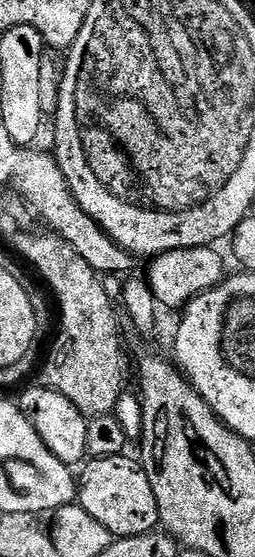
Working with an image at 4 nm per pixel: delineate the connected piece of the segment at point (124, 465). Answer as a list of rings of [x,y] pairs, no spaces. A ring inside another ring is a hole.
[[[123,455],[109,459],[92,459],[84,468],[82,476],[81,473],[79,476],[78,503],[107,530],[111,530],[115,538],[138,536],[158,527],[160,520],[154,490],[140,461]]]

